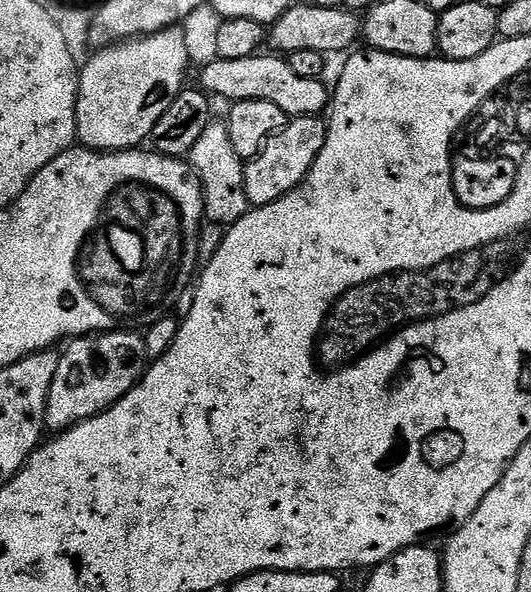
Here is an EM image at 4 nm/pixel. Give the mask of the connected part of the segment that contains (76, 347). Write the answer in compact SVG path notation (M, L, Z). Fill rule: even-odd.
M137 330L119 332L103 332L91 336L78 336L68 341L69 349L60 353L55 378L51 382L51 390L45 411L45 426L50 433L66 432L79 422L91 419L100 412L105 412L123 399L147 371L147 355L145 337Z

